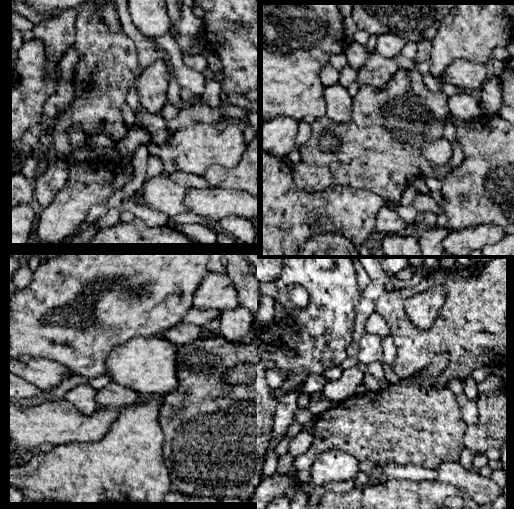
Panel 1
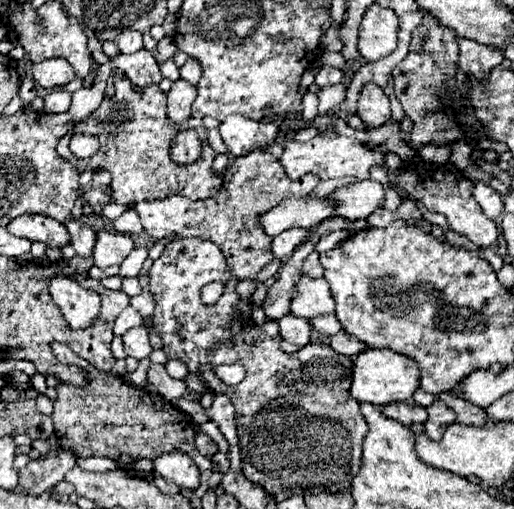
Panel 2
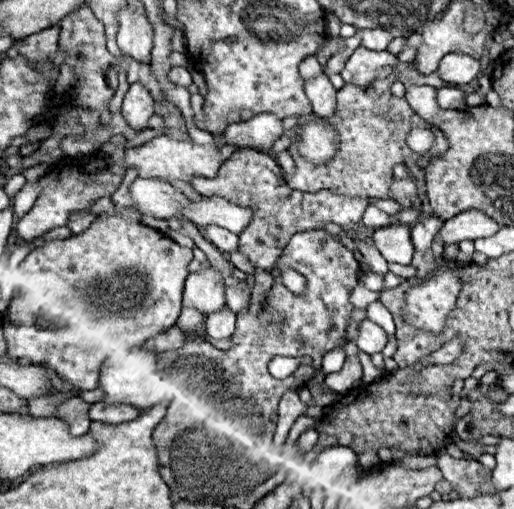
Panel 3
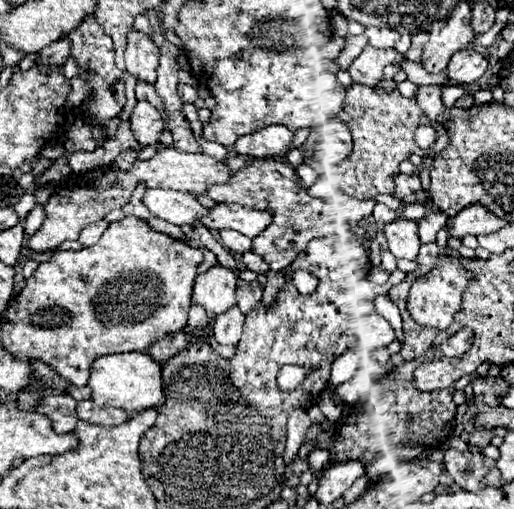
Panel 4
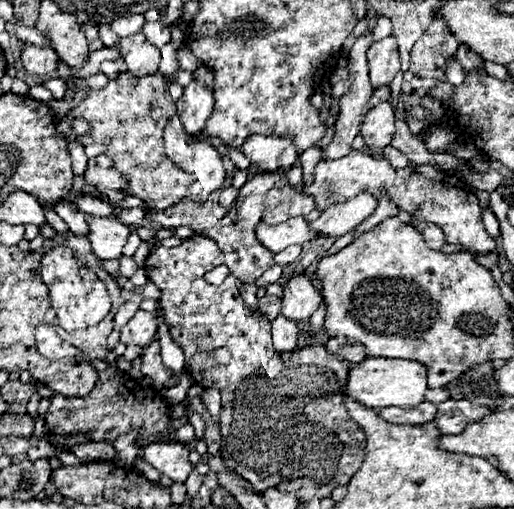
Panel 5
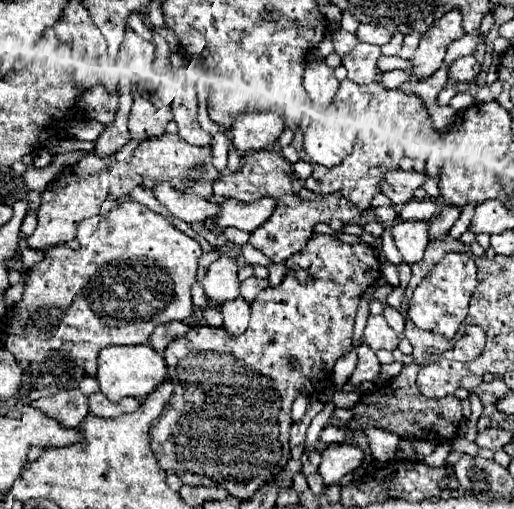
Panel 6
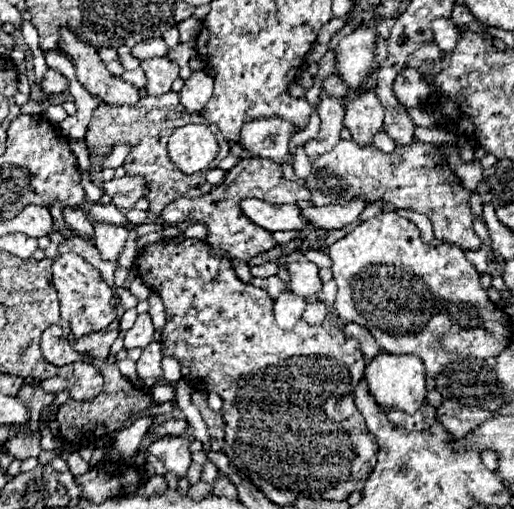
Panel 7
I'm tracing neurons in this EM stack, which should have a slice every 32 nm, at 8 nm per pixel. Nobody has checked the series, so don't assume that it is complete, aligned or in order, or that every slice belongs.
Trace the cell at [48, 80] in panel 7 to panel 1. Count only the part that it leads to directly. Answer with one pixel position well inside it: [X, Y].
[464, 75]

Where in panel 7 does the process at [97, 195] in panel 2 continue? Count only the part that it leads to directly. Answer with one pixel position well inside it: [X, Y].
[125, 191]

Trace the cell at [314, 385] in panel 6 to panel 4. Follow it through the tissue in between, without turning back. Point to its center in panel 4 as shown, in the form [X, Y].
[218, 456]

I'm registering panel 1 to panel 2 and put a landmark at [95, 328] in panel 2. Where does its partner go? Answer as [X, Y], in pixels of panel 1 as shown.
[408, 334]

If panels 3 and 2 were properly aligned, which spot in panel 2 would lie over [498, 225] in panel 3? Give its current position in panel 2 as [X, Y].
[5, 225]

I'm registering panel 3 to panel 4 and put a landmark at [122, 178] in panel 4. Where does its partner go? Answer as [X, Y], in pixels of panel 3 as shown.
[112, 164]

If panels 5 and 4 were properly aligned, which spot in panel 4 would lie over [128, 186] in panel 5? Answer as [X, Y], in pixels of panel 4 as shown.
[385, 185]

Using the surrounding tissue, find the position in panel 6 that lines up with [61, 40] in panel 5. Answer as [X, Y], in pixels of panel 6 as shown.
[441, 47]

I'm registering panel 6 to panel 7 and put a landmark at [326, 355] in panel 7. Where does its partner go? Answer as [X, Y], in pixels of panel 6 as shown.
[201, 351]

